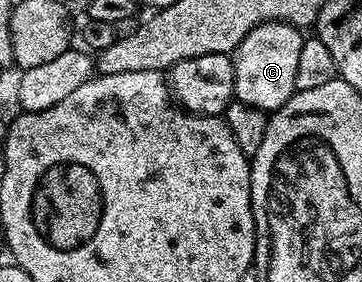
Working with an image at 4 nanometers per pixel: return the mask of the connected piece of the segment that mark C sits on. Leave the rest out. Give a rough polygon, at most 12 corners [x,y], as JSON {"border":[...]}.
{"border":[[252,28],[232,53],[234,98],[267,112],[296,92],[304,34]]}

